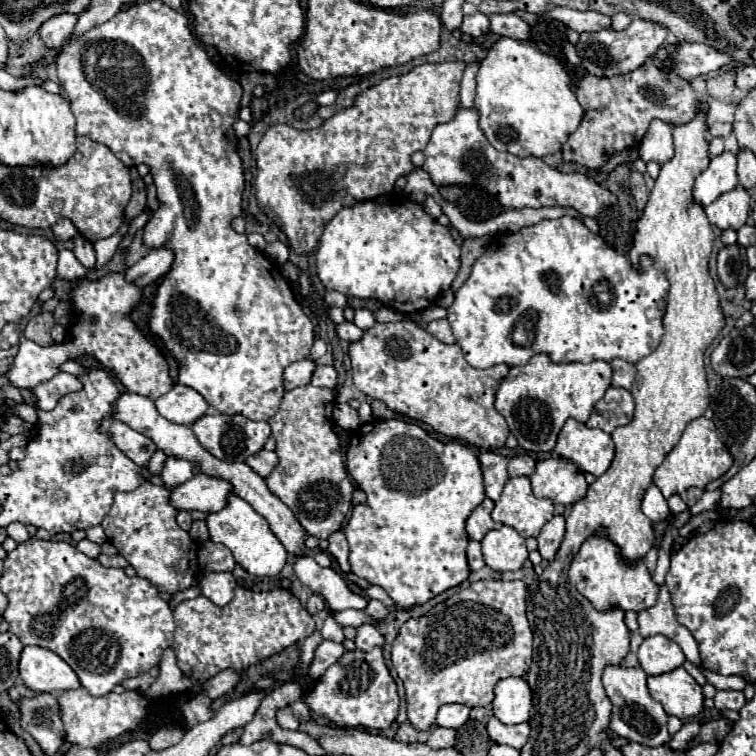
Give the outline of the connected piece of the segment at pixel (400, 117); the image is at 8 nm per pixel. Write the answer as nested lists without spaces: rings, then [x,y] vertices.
[[[443,62],[443,64],[423,64],[423,66],[415,66],[411,72],[403,74],[403,76],[393,76],[393,78],[387,78],[383,82],[379,82],[377,86],[371,86],[369,90],[361,92],[355,102],[349,106],[349,108],[343,108],[339,112],[335,112],[335,116],[331,116],[329,120],[323,122],[321,128],[317,130],[295,130],[287,124],[275,124],[271,126],[263,140],[259,142],[257,146],[257,180],[255,180],[255,194],[257,194],[257,204],[259,204],[259,210],[269,216],[289,238],[289,244],[293,246],[293,250],[297,254],[309,254],[319,238],[321,238],[321,230],[325,230],[325,224],[329,222],[329,218],[333,218],[333,214],[337,214],[337,210],[341,210],[345,204],[347,204],[347,198],[353,196],[355,200],[361,200],[359,196],[363,196],[363,200],[369,200],[369,198],[379,198],[379,196],[385,196],[385,194],[391,194],[393,192],[393,186],[395,186],[395,180],[399,176],[407,176],[411,170],[413,170],[413,162],[411,162],[411,154],[419,152],[419,150],[425,150],[427,142],[429,142],[429,134],[433,132],[433,124],[445,124],[449,122],[449,118],[453,118],[453,114],[457,114],[457,108],[459,108],[459,84],[461,84],[461,76],[463,76],[463,70],[465,70],[465,64],[463,62]]]

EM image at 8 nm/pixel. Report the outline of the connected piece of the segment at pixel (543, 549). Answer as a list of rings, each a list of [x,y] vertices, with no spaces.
[[[553,516],[543,530],[537,536],[539,542],[539,552],[543,556],[543,560],[553,560],[555,552],[559,550],[559,544],[563,540],[565,534],[565,516]]]

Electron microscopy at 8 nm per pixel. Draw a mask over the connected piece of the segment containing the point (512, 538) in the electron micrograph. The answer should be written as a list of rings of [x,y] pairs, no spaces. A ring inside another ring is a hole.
[[[501,526],[487,532],[487,536],[481,540],[481,546],[485,564],[497,572],[519,570],[529,556],[525,548],[525,538],[517,534],[517,530],[513,530],[511,526]]]

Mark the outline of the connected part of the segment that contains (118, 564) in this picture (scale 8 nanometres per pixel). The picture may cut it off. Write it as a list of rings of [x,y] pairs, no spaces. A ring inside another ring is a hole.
[[[101,554],[99,558],[97,558],[103,566],[107,566],[107,568],[127,568],[129,566],[129,562],[121,556],[121,554],[115,554],[115,556],[107,556],[107,554]]]

